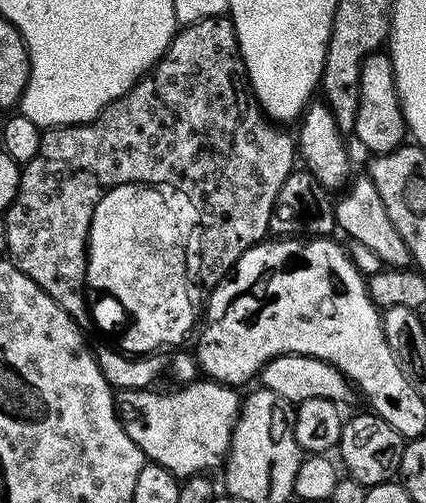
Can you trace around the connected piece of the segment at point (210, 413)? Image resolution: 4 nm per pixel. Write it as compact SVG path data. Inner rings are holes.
M195 380L174 388L169 394L155 394L155 389L115 391L116 415L122 428L142 451L149 463L169 470L176 478L193 476L223 467L228 456L236 417L240 414L241 395L222 382Z

